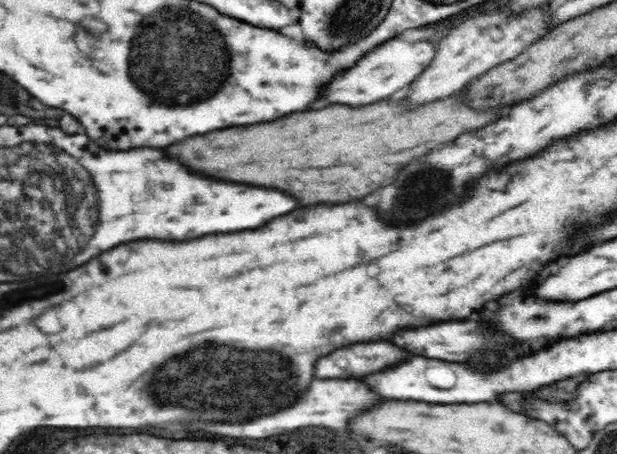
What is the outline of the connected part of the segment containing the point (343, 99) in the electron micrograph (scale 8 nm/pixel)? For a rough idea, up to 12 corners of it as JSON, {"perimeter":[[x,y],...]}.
{"perimeter":[[392,38],[334,71],[320,102],[362,108],[408,86],[432,41]]}

